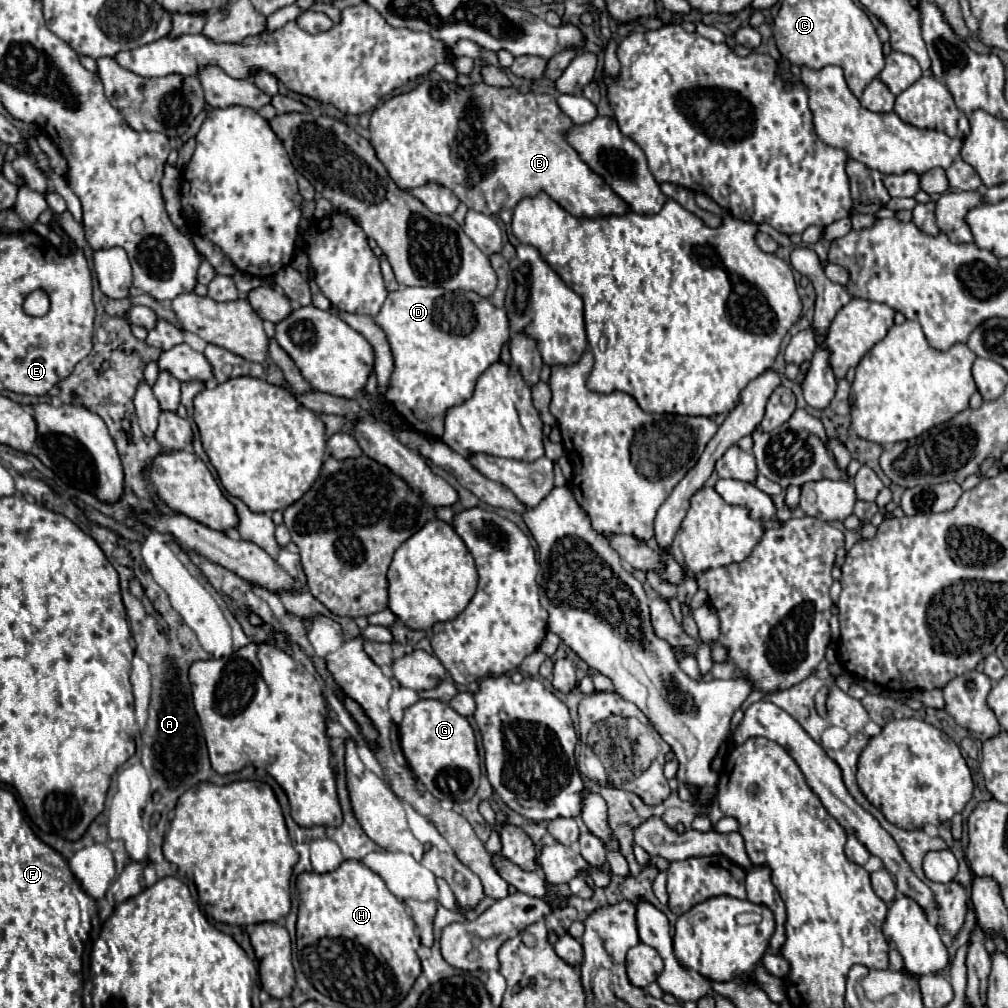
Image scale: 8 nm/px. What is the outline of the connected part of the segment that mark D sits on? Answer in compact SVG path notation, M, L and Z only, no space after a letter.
M440 286L398 288L396 292L390 292L374 322L386 330L394 354L394 370L384 398L394 404L412 426L418 426L424 434L434 438L440 438L444 432L444 412L472 396L478 376L500 360L500 350L510 338L508 318L502 308L496 308L488 298L480 298L476 292L452 292Z

